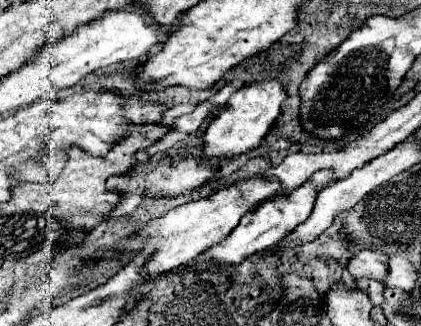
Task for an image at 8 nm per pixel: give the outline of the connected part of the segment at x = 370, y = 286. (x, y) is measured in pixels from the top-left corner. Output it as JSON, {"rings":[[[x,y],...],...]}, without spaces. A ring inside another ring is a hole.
{"rings":[[[361,278],[356,281],[356,285],[369,294],[369,298],[371,298],[374,306],[383,302],[384,287],[381,283],[370,278]]]}

